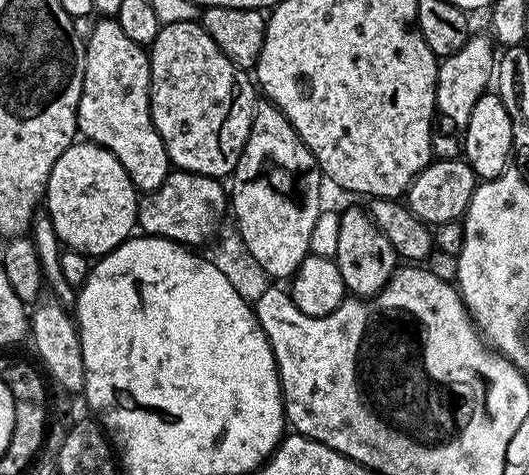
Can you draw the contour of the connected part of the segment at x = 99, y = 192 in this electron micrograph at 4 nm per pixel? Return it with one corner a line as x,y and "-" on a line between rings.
74,142
50,170
46,214
54,222
56,236
65,249
99,258
133,235
137,199
132,180
110,150
91,142

